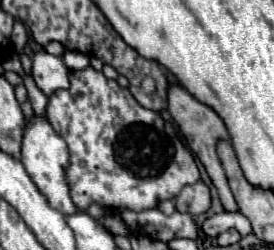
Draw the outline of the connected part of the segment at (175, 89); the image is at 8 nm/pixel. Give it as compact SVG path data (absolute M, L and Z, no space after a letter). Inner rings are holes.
M170 84L168 86L168 112L170 116L174 118L174 122L180 126L180 132L182 136L186 138L186 144L190 146L192 152L196 152L196 156L200 158L200 162L204 164L206 172L210 174L214 186L218 188L218 194L220 194L220 200L224 204L224 208L228 212L236 212L238 206L236 206L236 200L228 188L228 182L226 182L226 176L224 176L224 170L220 166L220 160L218 160L218 154L216 154L216 142L222 140L222 138L228 138L228 130L222 122L222 118L206 104L198 102L186 88L178 86L178 84Z

